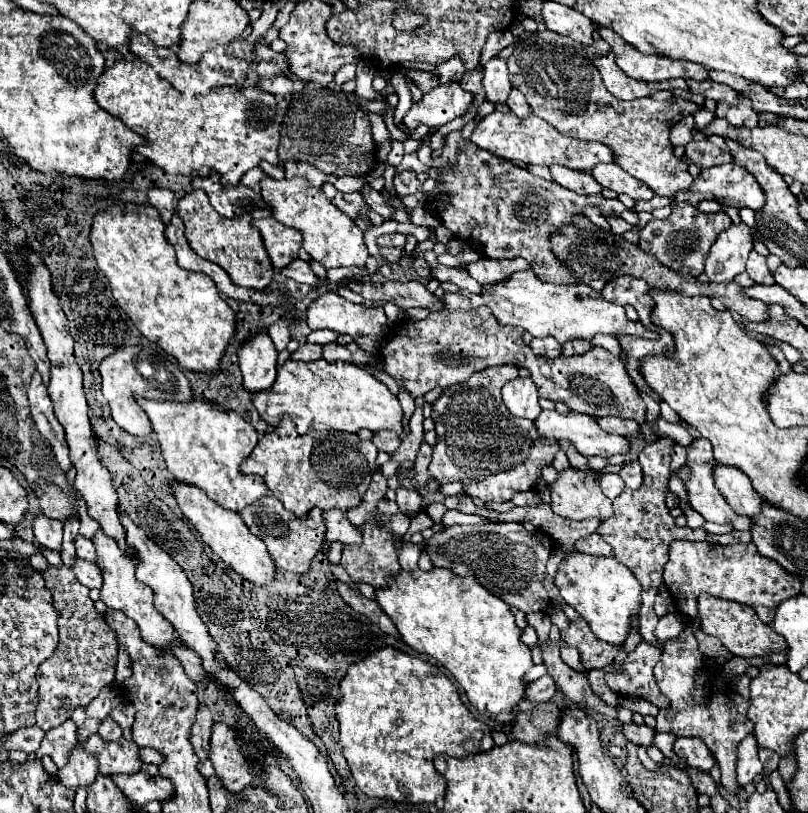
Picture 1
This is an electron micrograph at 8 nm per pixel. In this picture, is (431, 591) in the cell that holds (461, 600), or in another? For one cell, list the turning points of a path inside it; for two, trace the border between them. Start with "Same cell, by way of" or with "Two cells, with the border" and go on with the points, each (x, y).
Same cell, by way of (442, 607)

